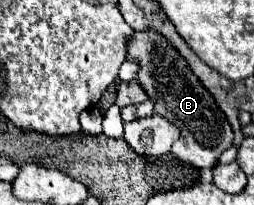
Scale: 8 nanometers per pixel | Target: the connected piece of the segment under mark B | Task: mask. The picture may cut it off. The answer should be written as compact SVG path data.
M153 30L133 34L127 46L127 58L139 60L141 70L137 74L137 82L155 102L155 112L181 126L181 138L173 144L173 156L195 168L214 167L221 152L231 146L233 132L213 96L203 90L197 76L187 68L187 62L169 46L163 36Z

